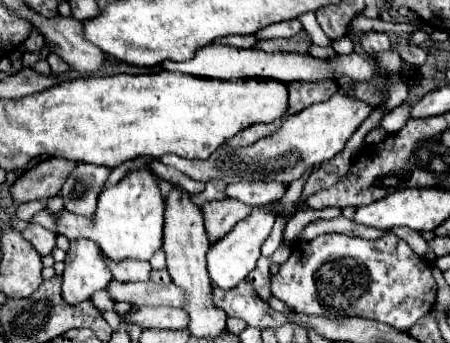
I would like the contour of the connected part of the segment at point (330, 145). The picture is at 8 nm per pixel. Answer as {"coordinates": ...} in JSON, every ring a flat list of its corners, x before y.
{"coordinates":[[339,90,331,100,323,104,313,104,303,112,289,116,279,132,259,140,247,148,217,148,207,160,183,160,175,154,161,156,159,160,165,166,173,166,179,172,195,178,195,180,223,180,227,184,239,182,241,178,247,180,279,180,279,182,293,182,297,180,309,166,317,166,325,160,331,160,337,152,343,150,343,144,353,136,353,132,361,126,361,122,373,112,371,104,355,98,347,90]]}

